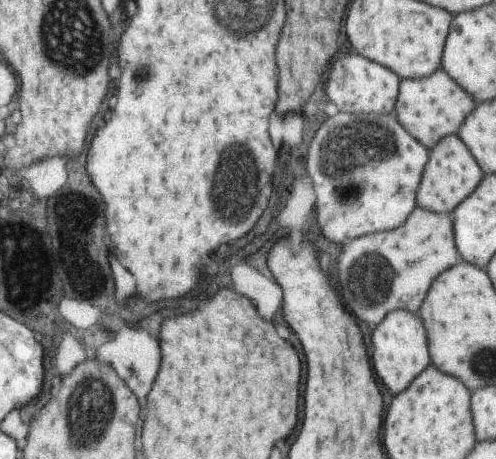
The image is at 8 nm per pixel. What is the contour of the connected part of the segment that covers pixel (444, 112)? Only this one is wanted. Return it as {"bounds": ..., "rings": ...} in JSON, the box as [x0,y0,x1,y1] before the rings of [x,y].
{"bounds":[394,72,478,149],"rings":[[[433,72],[433,76],[421,79],[404,79],[399,82],[399,93],[394,114],[402,118],[402,126],[410,130],[418,141],[430,149],[444,137],[460,133],[461,126],[468,120],[478,102],[466,94],[466,90],[447,72]]]}

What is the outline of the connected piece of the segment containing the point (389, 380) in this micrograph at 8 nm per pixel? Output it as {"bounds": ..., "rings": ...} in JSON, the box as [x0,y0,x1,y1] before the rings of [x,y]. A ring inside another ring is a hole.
{"bounds":[370,311,431,396],"rings":[[[409,311],[390,314],[390,318],[382,322],[380,330],[372,332],[370,342],[374,350],[374,366],[380,362],[378,364],[380,382],[390,390],[392,396],[404,392],[410,386],[410,382],[416,376],[420,376],[431,364],[427,332],[419,314],[418,318]]]}

